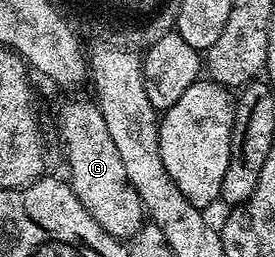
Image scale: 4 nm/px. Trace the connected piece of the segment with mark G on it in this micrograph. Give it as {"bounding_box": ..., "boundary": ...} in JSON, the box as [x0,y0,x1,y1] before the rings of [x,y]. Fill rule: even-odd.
{"bounding_box":[58,99,144,239],"boundary":[[[68,99],[58,110],[58,130],[62,133],[62,146],[66,149],[66,162],[70,165],[68,181],[80,204],[88,208],[92,220],[96,220],[96,224],[100,224],[100,228],[113,238],[133,239],[144,225],[142,201],[128,180],[128,172],[124,172],[124,160],[120,160],[120,151],[108,133],[108,124],[104,124],[97,101]]]}

